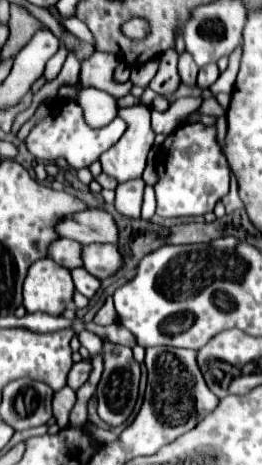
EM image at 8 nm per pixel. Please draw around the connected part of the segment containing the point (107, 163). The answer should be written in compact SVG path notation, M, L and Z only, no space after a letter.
M145 105L119 109L119 117L127 123L127 131L107 153L103 153L103 157L99 157L103 173L117 179L117 183L139 179L146 167L147 153L155 139L149 115L151 109Z

